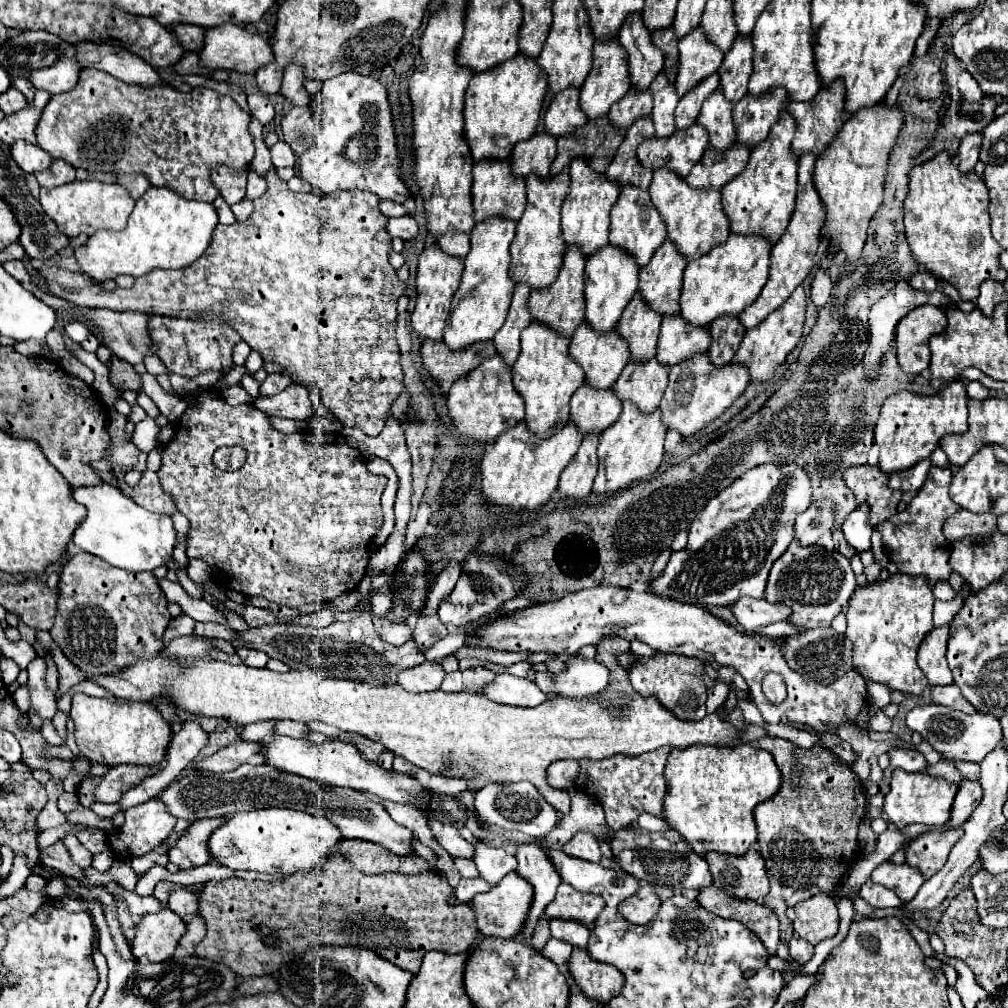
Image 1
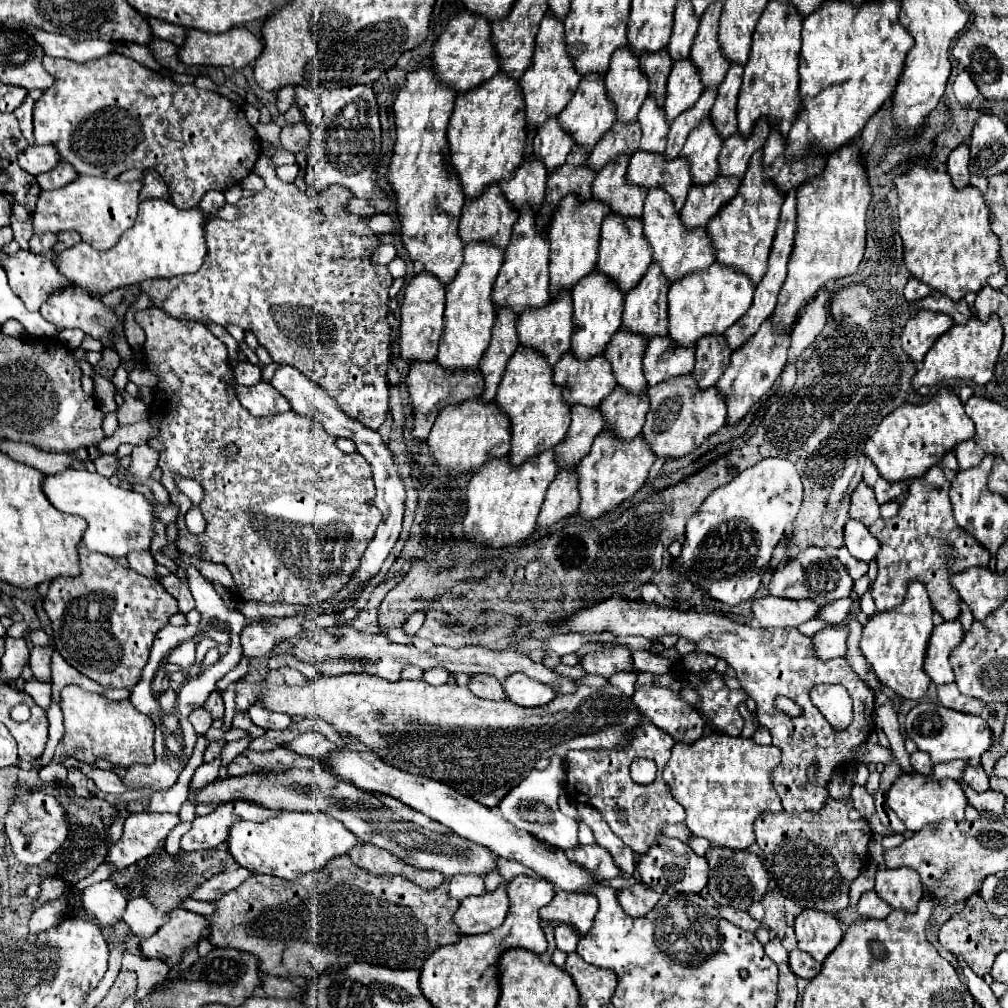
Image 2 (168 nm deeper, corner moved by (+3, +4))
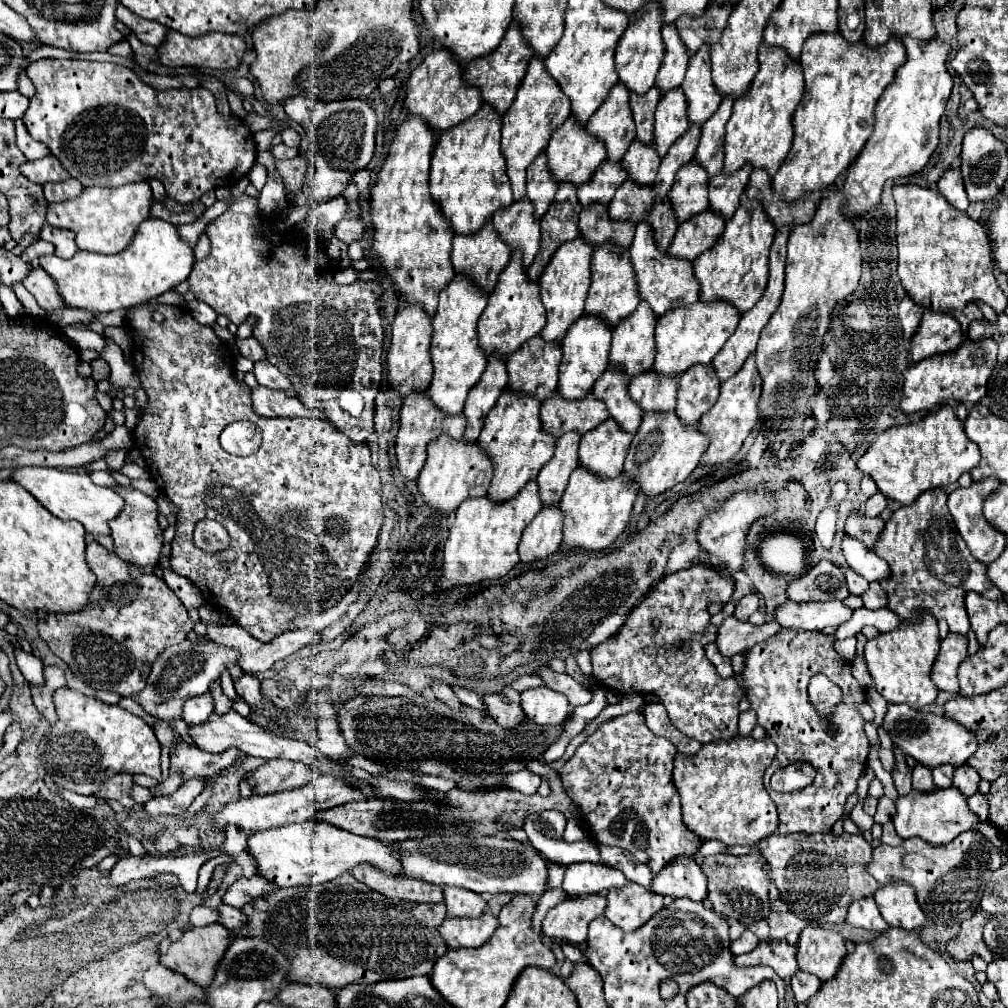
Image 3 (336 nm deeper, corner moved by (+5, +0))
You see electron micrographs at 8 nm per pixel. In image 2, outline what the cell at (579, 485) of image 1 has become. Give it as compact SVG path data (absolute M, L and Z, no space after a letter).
M576 467L568 471L560 471L556 479L550 483L542 511L538 515L538 527L550 527L568 515L574 515L580 507L578 493L578 473Z

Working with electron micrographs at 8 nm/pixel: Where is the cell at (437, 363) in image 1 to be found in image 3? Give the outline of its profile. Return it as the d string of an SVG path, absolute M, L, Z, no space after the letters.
M416 393L404 399L402 409L400 409L400 429L396 435L396 457L398 457L398 469L400 475L406 477L408 481L416 481L418 473L422 471L426 463L426 447L438 439L442 433L448 435L450 439L462 439L466 427L464 415L458 415L450 419L450 415L442 415L434 403L430 403L430 397L426 393Z

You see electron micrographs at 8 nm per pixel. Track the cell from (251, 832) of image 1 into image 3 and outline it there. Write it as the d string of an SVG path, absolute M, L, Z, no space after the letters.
M292 823L266 831L256 831L248 837L250 855L256 859L258 873L276 887L298 885L322 885L336 879L344 871L354 869L360 863L368 863L392 877L406 875L400 861L400 849L392 843L382 843L372 837L362 837L338 829L328 823Z

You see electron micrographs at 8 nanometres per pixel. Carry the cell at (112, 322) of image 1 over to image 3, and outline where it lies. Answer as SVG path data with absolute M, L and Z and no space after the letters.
M34 265L30 269L30 273L24 277L22 285L36 297L38 305L44 311L58 311L64 309L62 297L56 291L56 283L44 273L44 269L40 265Z

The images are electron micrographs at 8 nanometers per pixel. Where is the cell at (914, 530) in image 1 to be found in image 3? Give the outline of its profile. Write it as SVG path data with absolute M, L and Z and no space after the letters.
M926 491L910 507L898 507L886 521L882 539L878 539L874 551L890 565L890 583L882 583L882 587L888 593L888 609L902 619L930 611L936 619L946 619L952 633L954 629L968 631L964 597L970 591L992 601L1002 599L1002 591L986 579L986 565L978 563L960 539L946 507L944 491Z

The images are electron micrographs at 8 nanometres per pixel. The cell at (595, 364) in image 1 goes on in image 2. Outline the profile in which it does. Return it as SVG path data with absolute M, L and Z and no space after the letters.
M566 351L554 365L554 383L568 387L568 395L564 395L568 405L588 407L598 407L600 401L616 387L612 367L604 355L576 359L572 351Z

